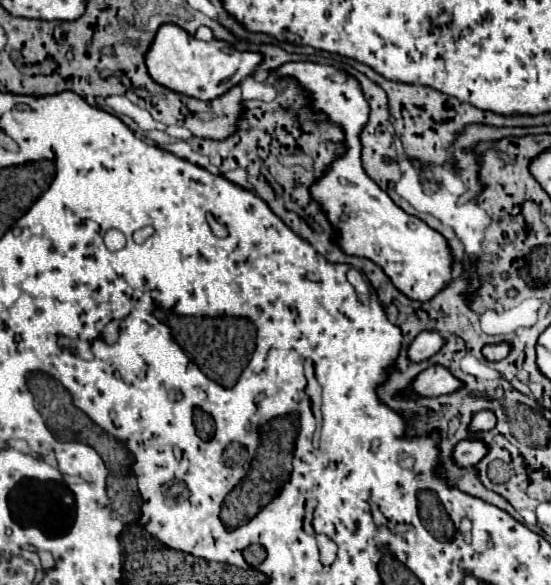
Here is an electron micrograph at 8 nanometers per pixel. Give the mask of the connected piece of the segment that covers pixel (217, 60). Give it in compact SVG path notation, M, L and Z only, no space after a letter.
M164 24L158 28L158 32L144 56L146 70L156 84L160 84L168 90L174 90L178 94L190 96L190 98L198 98L198 100L218 98L228 88L236 86L240 80L248 78L260 60L262 60L260 54L238 52L228 42L196 40L174 24Z

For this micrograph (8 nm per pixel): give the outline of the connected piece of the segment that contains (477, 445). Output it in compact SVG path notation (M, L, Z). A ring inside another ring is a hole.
M462 440L456 444L454 452L452 452L452 460L460 466L460 468L474 468L486 454L486 446L484 442L476 442L476 440Z

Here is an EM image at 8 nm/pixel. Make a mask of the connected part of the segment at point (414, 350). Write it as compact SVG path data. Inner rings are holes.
M420 332L410 344L410 360L422 362L434 356L444 344L444 338L438 332Z

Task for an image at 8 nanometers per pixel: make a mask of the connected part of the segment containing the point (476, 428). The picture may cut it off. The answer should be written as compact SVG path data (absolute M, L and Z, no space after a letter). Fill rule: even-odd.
M484 410L484 412L478 412L478 414L472 418L468 430L470 430L470 432L486 432L486 430L492 430L494 426L496 426L496 416L494 416L494 412Z

